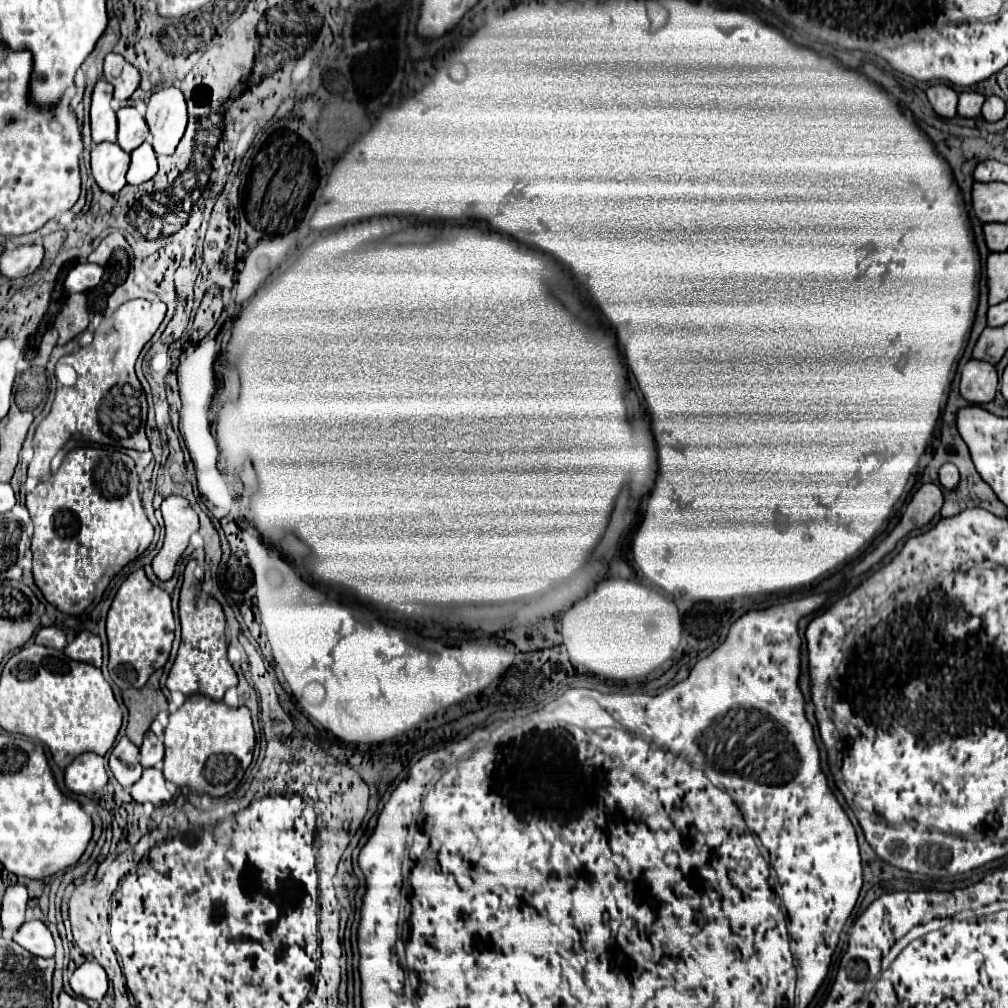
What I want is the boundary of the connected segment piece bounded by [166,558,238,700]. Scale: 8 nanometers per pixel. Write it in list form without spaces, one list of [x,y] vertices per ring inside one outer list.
[[[192,558],[184,570],[184,582],[180,590],[180,626],[182,626],[182,642],[178,648],[178,656],[174,666],[170,668],[166,688],[180,690],[186,696],[204,694],[212,700],[222,700],[224,692],[238,684],[238,676],[228,662],[226,656],[226,618],[220,602],[214,596],[208,596],[200,588],[200,580],[194,576],[196,560]]]

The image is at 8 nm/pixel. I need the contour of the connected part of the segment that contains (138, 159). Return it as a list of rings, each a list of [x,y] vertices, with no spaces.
[[[144,142],[130,156],[132,156],[132,162],[130,162],[130,170],[126,174],[126,182],[128,184],[144,184],[144,182],[152,180],[154,174],[158,172],[156,154],[154,154],[152,146],[148,142]]]

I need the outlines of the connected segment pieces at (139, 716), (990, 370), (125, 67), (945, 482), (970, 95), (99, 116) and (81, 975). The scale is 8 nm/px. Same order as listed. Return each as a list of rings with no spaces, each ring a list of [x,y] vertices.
[[[156,672],[144,688],[140,690],[124,690],[122,692],[122,700],[128,708],[128,726],[126,726],[126,736],[140,746],[142,744],[142,736],[144,732],[150,728],[150,724],[154,722],[156,714],[160,710],[168,708],[166,696],[160,690],[160,672]]]
[[[972,358],[962,368],[960,394],[968,402],[974,402],[974,404],[990,402],[996,394],[996,384],[998,384],[998,376],[996,376],[996,370],[990,362],[982,362],[982,360]]]
[[[108,54],[104,60],[104,78],[114,86],[116,100],[128,100],[140,86],[140,72],[120,54]]]
[[[944,464],[942,468],[940,468],[940,484],[944,486],[944,488],[956,488],[958,486],[958,468],[954,466],[954,464]]]
[[[962,92],[958,98],[958,114],[964,118],[976,118],[984,104],[984,96],[978,92]]]
[[[98,80],[92,94],[92,140],[94,142],[116,142],[116,114],[110,106],[112,86],[106,80]]]
[[[92,960],[74,970],[74,974],[70,976],[70,986],[82,998],[100,1000],[108,990],[108,978],[104,968],[96,960]]]

